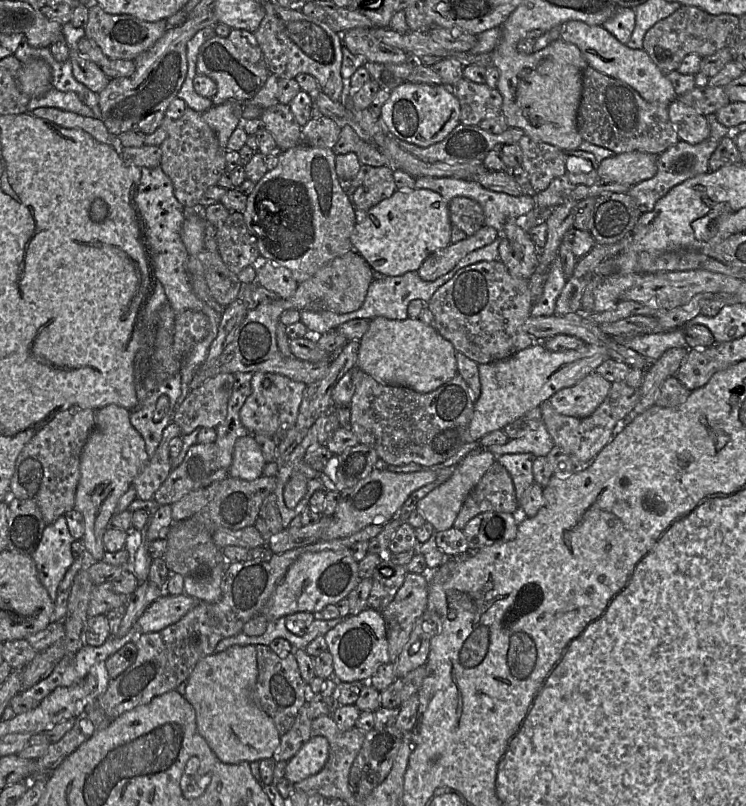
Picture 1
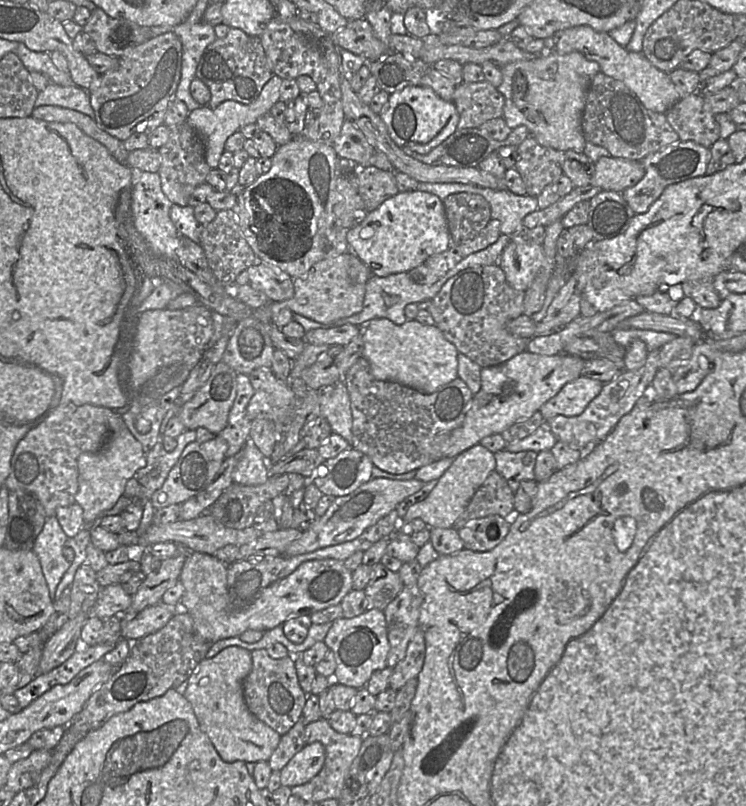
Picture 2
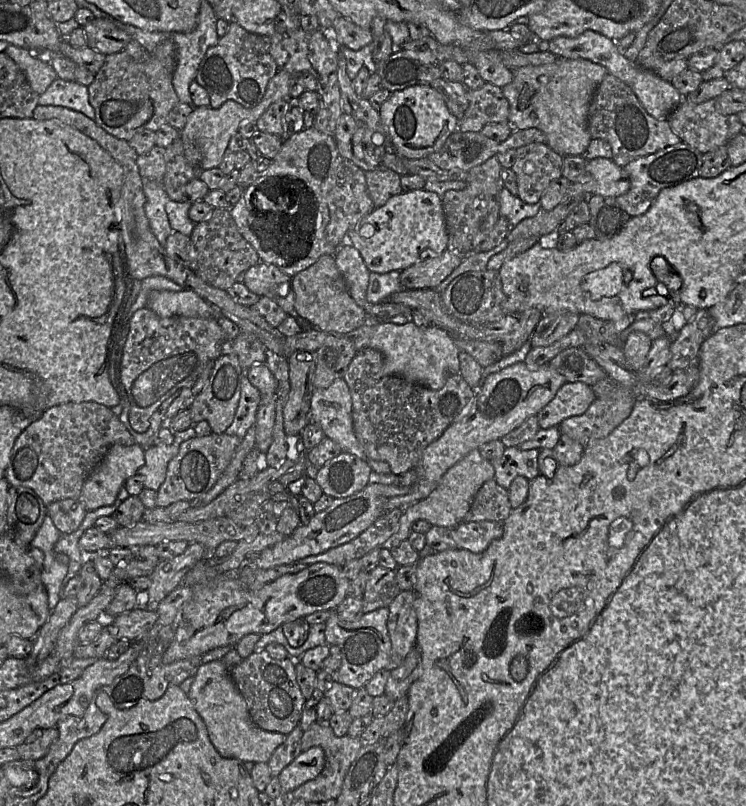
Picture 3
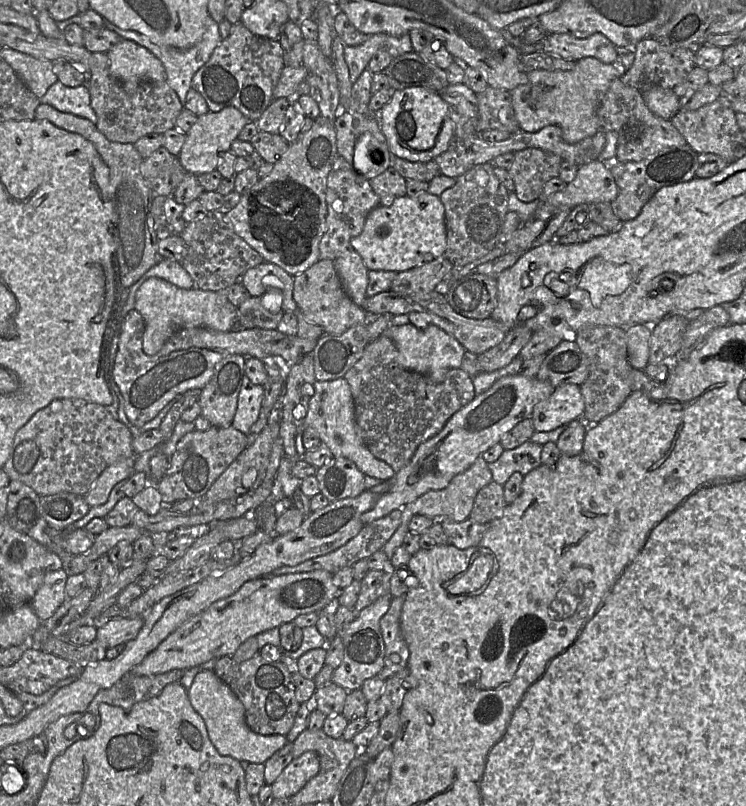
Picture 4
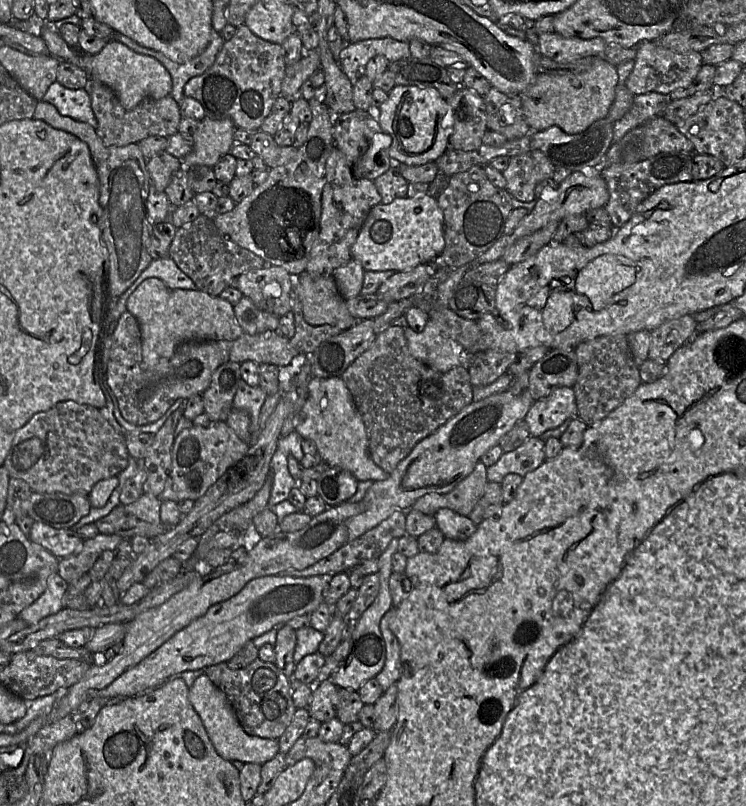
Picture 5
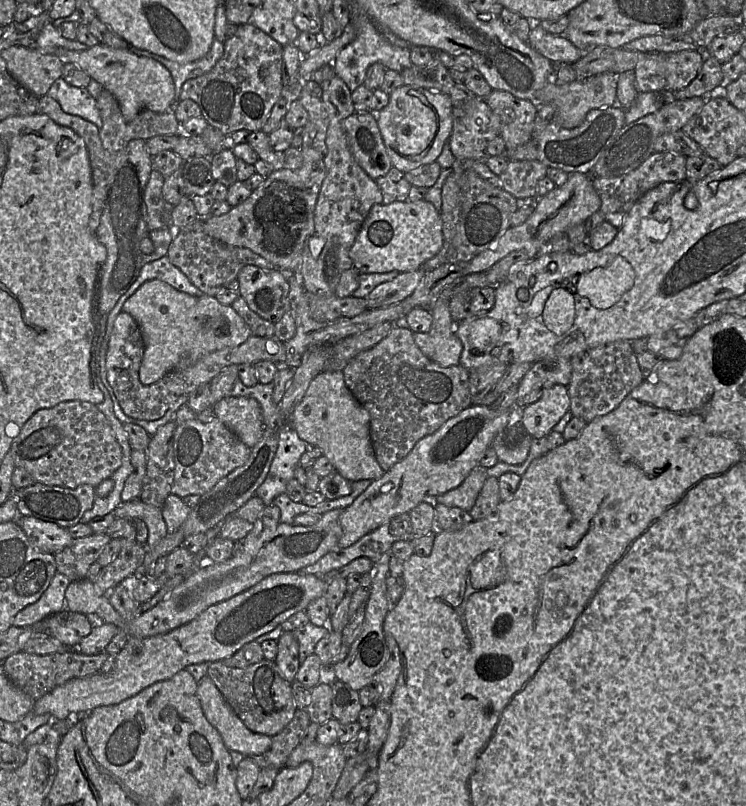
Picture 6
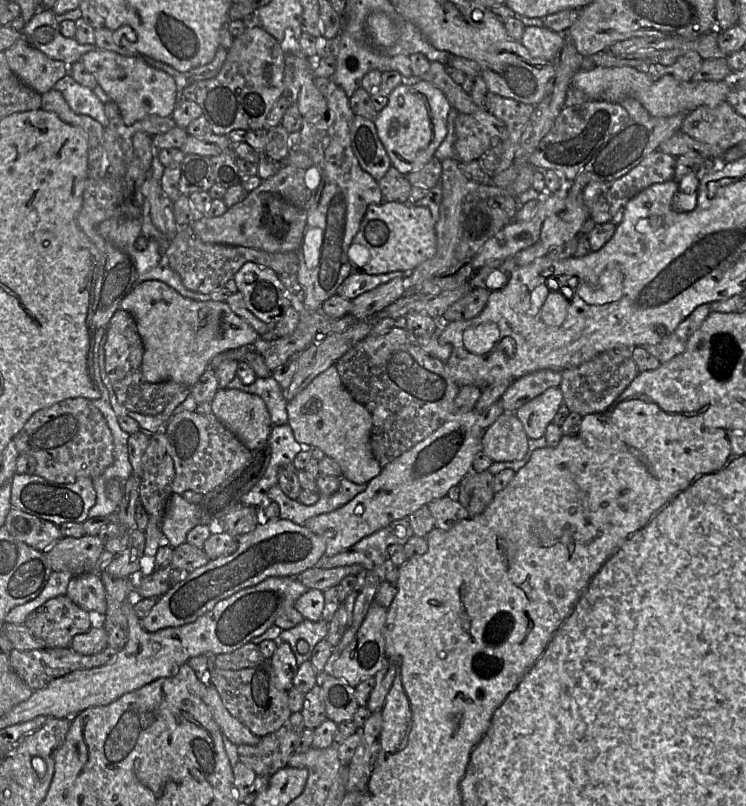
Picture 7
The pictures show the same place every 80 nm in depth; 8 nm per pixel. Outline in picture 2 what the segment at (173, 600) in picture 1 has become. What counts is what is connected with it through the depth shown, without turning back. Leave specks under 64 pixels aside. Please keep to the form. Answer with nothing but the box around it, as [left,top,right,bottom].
[121,602,177,641]

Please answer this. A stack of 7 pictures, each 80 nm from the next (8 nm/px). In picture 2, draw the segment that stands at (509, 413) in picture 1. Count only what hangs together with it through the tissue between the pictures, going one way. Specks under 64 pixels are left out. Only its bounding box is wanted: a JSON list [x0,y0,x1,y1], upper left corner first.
[441,350,585,458]

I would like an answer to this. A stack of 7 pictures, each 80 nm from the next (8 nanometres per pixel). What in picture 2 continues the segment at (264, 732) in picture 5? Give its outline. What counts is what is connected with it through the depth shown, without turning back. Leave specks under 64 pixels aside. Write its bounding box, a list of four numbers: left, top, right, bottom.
[243,649,307,735]

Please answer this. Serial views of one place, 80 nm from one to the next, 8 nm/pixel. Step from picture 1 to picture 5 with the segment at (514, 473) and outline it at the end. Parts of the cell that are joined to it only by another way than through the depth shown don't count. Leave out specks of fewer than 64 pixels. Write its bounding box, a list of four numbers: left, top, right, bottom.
[487,436,546,484]

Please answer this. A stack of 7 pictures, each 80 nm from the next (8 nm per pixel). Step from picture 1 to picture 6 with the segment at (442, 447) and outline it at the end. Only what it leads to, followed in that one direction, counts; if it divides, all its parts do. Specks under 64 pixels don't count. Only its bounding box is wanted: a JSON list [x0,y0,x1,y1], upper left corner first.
[342,325,472,472]

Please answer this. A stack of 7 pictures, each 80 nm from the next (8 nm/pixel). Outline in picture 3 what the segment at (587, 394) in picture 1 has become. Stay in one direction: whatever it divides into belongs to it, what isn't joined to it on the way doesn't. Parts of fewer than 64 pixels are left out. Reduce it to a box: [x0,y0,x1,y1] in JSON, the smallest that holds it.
[537,382,595,429]

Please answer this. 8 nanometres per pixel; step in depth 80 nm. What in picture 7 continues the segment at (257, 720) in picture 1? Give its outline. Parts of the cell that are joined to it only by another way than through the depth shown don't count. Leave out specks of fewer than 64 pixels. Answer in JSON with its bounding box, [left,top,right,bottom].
[204,684,260,745]

